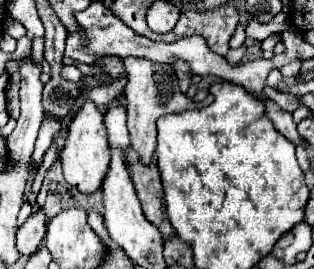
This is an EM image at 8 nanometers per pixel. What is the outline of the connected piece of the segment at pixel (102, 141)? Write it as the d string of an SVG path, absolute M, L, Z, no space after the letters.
M85 101L79 109L75 121L69 125L69 137L61 151L65 181L81 193L95 193L107 175L107 165L111 161L111 151L107 145L107 133L103 133L103 115L97 111L93 101Z

